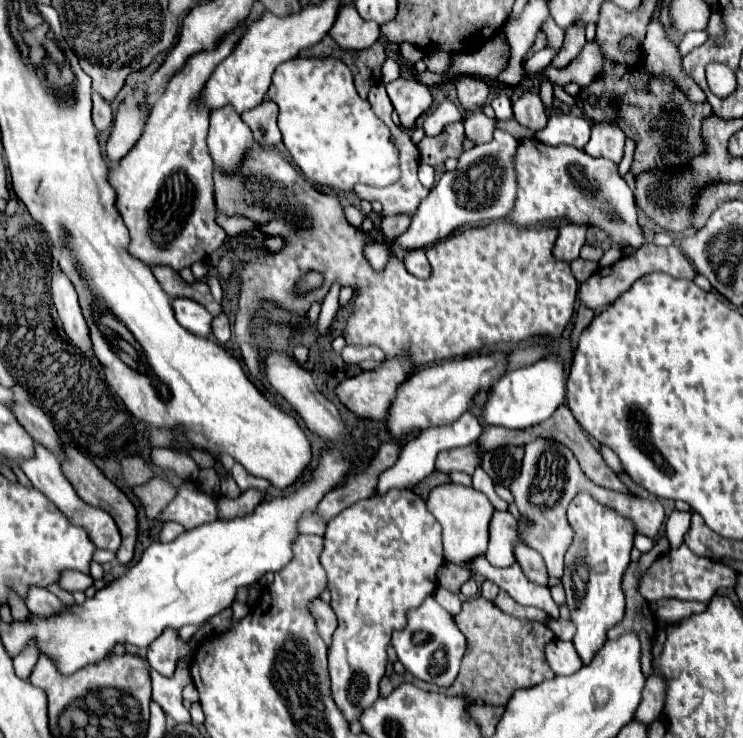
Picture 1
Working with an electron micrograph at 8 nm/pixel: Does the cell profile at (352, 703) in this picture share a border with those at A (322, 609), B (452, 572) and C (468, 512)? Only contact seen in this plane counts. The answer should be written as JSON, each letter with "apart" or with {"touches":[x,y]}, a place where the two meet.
{"A":{"touches":[337,623]},"B":{"touches":[436,573]},"C":{"touches":[441,529]}}

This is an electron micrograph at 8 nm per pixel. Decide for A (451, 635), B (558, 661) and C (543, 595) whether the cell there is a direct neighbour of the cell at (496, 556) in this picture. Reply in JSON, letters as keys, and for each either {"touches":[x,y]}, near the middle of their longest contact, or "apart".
{"A":"apart","B":"apart","C":{"touches":[495,566]}}

